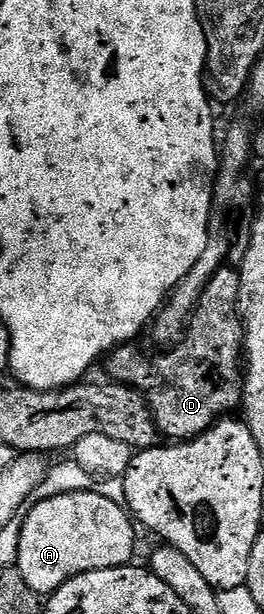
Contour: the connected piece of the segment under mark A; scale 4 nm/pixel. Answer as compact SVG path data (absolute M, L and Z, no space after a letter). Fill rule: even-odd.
M94 491L65 492L47 500L38 500L35 508L31 507L25 513L26 520L21 521L22 529L18 539L18 559L16 567L19 574L32 586L39 597L49 597L64 582L76 578L92 570L108 570L109 568L124 568L131 563L134 556L135 521L131 513L123 505L112 502Z

